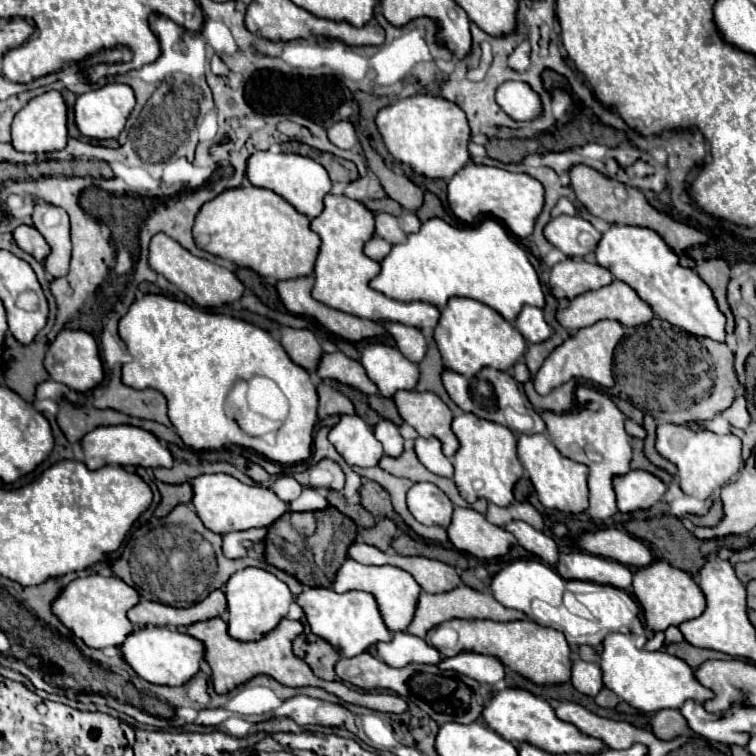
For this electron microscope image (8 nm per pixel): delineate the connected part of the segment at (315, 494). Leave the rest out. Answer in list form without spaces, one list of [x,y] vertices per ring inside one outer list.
[[[303,487],[303,493],[289,503],[289,511],[319,511],[327,507],[325,493],[313,487]]]

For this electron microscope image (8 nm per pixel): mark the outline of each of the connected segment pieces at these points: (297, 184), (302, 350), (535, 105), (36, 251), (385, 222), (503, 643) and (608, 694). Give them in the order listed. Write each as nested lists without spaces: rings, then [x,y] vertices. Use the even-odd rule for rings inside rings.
[[[271,151],[253,153],[253,157],[249,159],[247,177],[255,187],[265,187],[281,195],[287,203],[291,203],[299,213],[307,215],[309,219],[321,213],[323,197],[331,191],[331,179],[327,171],[313,159],[293,153],[271,153]]]
[[[281,327],[281,345],[285,347],[287,355],[307,371],[315,371],[317,361],[321,357],[321,345],[317,337],[309,329],[291,329]]]
[[[507,81],[497,89],[497,103],[517,121],[527,121],[539,115],[541,105],[537,93],[521,81]]]
[[[19,225],[15,231],[13,231],[13,239],[15,243],[27,251],[29,255],[33,255],[39,263],[43,263],[49,255],[49,245],[47,241],[43,239],[43,235],[33,227],[33,225]]]
[[[375,213],[375,235],[389,241],[389,243],[403,243],[407,235],[401,229],[399,217],[393,217],[389,213]]]
[[[449,619],[449,627],[453,627],[459,635],[459,641],[453,649],[439,649],[443,657],[451,657],[459,651],[477,651],[485,655],[493,655],[501,659],[501,663],[515,673],[537,685],[559,685],[567,683],[571,677],[571,649],[565,641],[565,635],[551,627],[541,627],[531,619],[521,621],[491,621],[491,619]]]
[[[603,687],[603,689],[599,691],[599,695],[595,697],[595,703],[597,703],[599,707],[609,707],[609,709],[613,709],[613,707],[619,703],[619,697],[617,697],[611,689]]]

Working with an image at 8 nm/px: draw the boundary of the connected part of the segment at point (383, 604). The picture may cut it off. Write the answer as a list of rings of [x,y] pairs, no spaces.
[[[351,557],[341,565],[341,569],[339,569],[337,577],[335,577],[333,589],[335,591],[351,591],[351,589],[369,591],[377,599],[383,621],[385,621],[387,629],[391,629],[391,631],[405,631],[407,629],[407,625],[413,619],[417,599],[419,599],[419,593],[421,593],[421,587],[417,585],[417,581],[407,571],[397,569],[393,565],[381,565],[381,567],[363,565],[363,563],[357,563]]]

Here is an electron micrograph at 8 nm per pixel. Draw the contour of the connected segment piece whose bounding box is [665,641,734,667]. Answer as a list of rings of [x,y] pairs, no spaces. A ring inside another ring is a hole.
[[[683,641],[683,643],[671,643],[671,645],[665,647],[665,651],[667,651],[669,655],[675,655],[675,657],[683,659],[689,667],[699,667],[699,665],[701,665],[703,661],[707,661],[707,659],[730,660],[734,658],[719,651],[695,647],[695,645],[691,645],[691,643],[687,643],[687,641]]]

